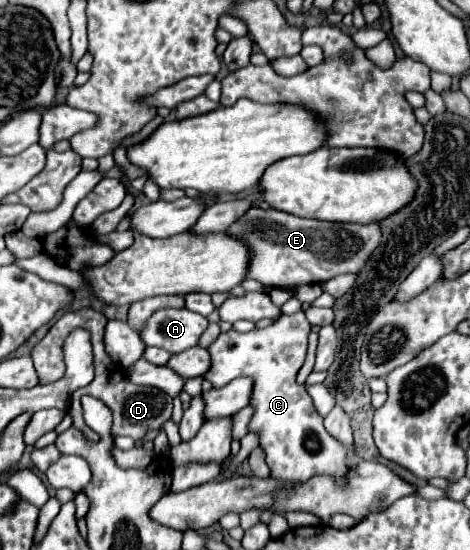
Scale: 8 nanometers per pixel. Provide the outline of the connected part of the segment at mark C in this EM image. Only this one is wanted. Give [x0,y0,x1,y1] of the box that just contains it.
[204,312,354,484]

